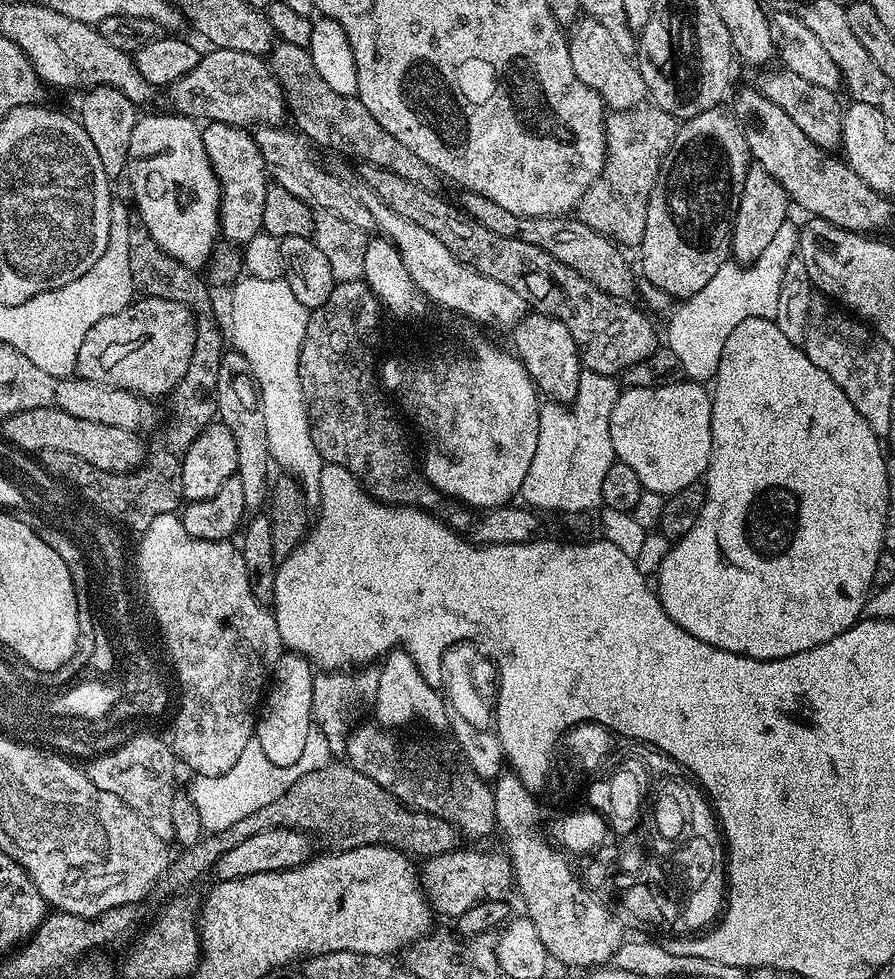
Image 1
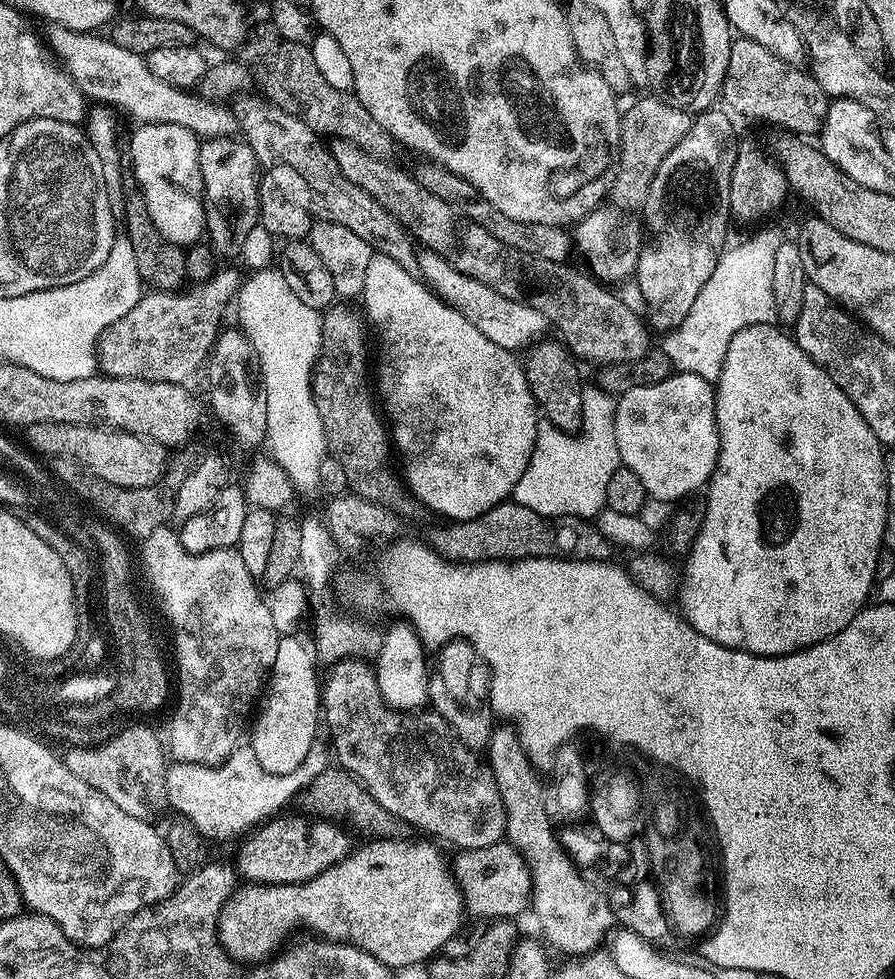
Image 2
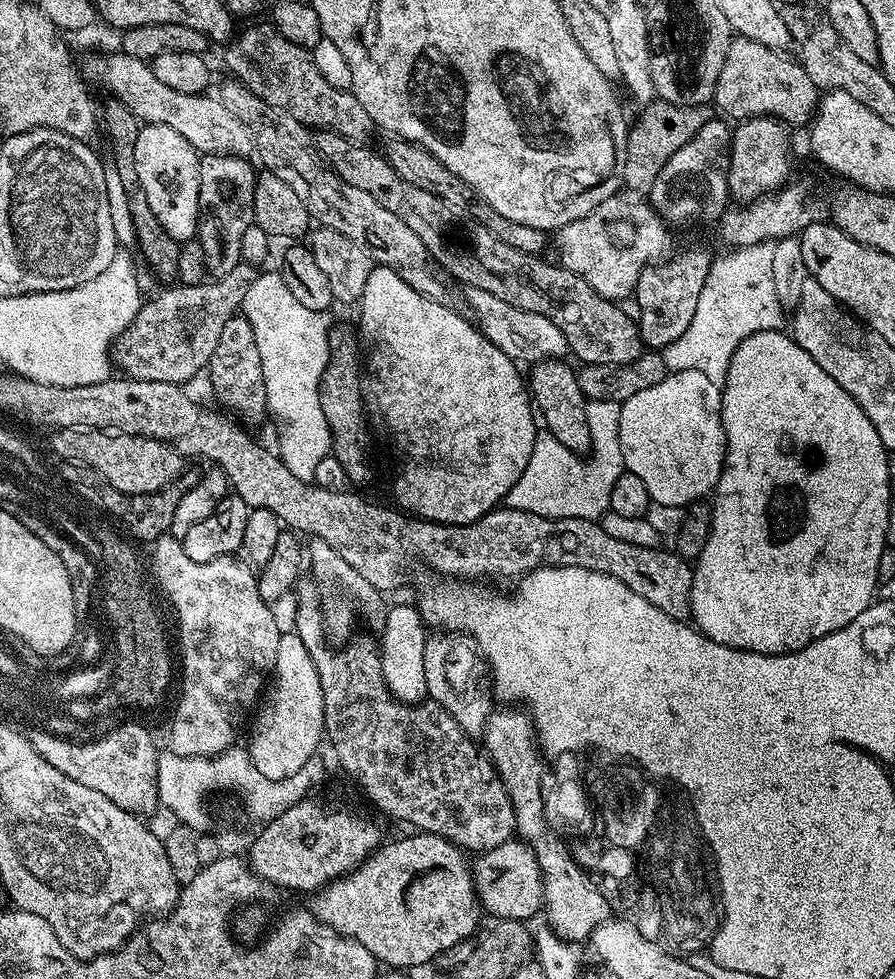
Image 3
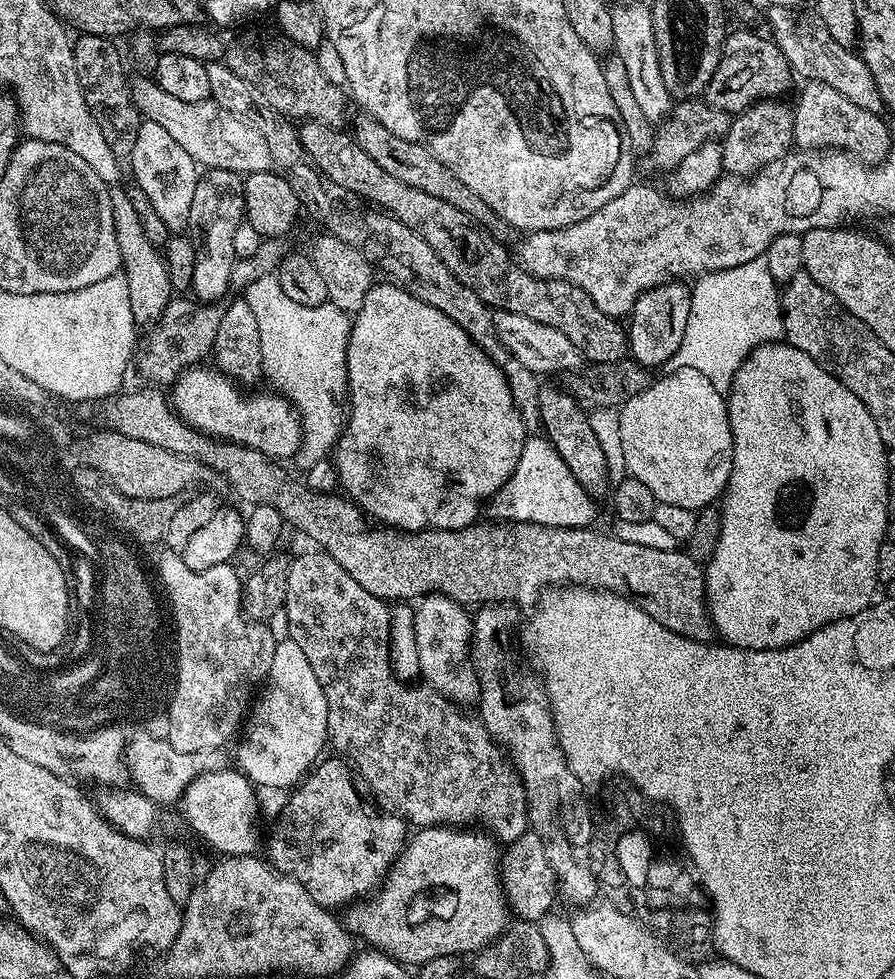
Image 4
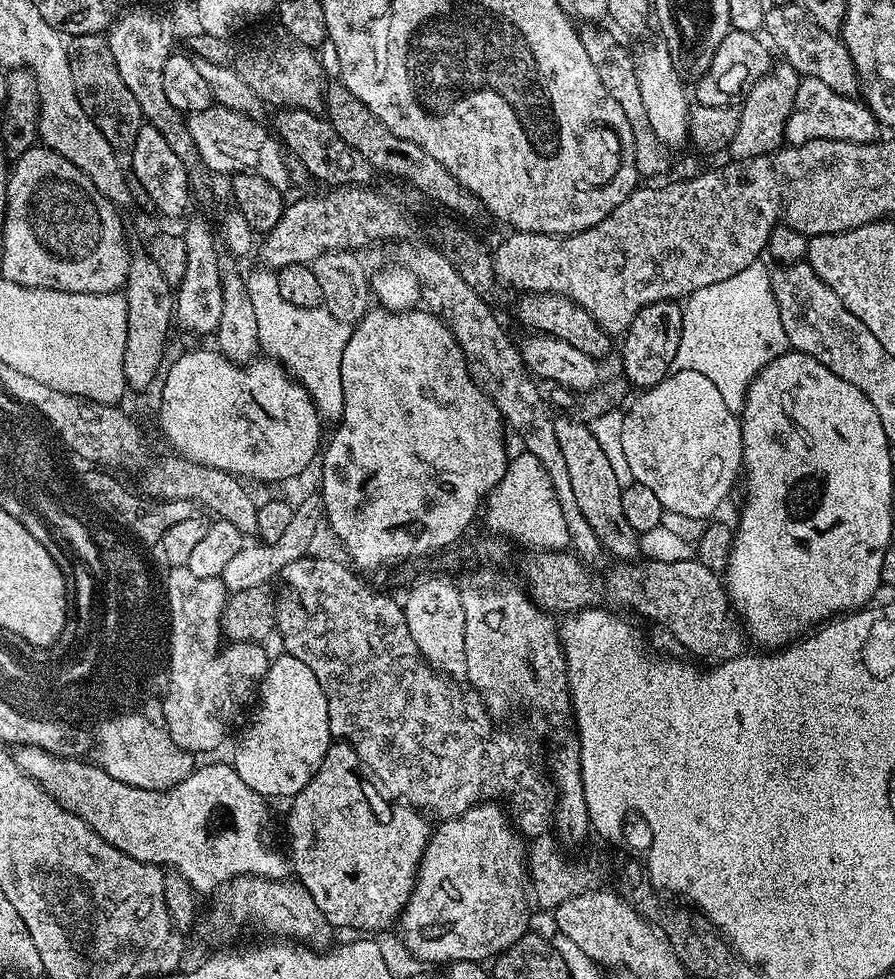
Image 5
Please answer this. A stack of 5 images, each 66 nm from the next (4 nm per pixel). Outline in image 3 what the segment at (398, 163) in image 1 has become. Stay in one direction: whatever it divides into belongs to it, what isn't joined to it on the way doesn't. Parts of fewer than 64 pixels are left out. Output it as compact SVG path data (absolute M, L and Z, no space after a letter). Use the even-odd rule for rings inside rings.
M264 22L257 28L248 28L237 35L223 49L224 64L235 79L270 106L298 118L309 130L336 132L347 140L367 141L368 131L374 128L370 114L362 110L362 102L347 88L330 86L318 66L314 66L311 51L282 38L271 23Z

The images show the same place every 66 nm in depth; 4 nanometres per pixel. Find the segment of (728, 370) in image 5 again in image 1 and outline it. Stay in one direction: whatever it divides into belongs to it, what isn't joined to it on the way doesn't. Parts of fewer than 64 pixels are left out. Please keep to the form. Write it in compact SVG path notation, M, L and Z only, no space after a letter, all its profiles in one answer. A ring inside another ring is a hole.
M786 223L779 228L778 234L774 234L770 246L758 254L753 264L723 264L718 274L714 274L714 278L710 278L710 282L698 290L698 294L689 296L679 305L680 309L668 324L666 347L678 356L684 376L689 381L708 382L715 377L722 358L722 346L726 346L726 338L730 338L730 330L734 330L738 322L746 322L746 318L775 320L778 294L782 290L782 274L786 274L786 266L794 259L799 247L797 225Z

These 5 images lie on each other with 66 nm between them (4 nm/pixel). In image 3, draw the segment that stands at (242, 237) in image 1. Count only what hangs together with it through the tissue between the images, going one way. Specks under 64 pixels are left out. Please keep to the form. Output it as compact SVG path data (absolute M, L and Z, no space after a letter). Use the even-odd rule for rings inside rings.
M210 152L200 157L200 226L198 241L204 252L207 271L219 278L230 274L234 266L241 264L242 234L254 223L254 190L256 189L257 169L252 169L251 159L242 156L228 156L225 152Z

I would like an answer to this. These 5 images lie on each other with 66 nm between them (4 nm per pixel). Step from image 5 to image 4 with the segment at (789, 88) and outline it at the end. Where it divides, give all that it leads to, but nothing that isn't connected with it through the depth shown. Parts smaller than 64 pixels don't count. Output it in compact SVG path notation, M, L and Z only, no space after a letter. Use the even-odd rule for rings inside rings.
M780 98L758 100L745 112L732 116L732 125L722 137L724 172L734 176L755 176L766 166L783 160L794 148L794 108Z

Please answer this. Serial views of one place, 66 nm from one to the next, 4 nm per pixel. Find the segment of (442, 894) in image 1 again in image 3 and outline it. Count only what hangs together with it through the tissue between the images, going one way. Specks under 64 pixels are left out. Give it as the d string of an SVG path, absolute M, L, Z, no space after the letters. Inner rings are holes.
M519 838L502 842L488 852L479 853L471 861L472 879L475 885L476 898L485 913L492 918L502 920L531 921L535 912L544 907L544 879L534 858L534 850Z

